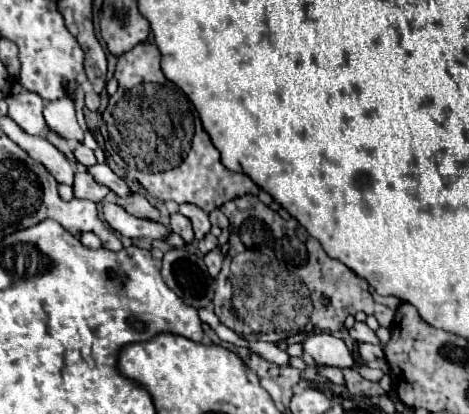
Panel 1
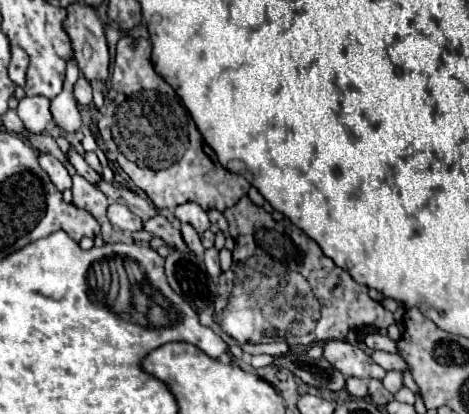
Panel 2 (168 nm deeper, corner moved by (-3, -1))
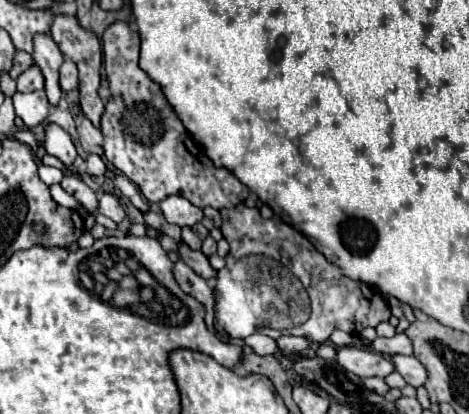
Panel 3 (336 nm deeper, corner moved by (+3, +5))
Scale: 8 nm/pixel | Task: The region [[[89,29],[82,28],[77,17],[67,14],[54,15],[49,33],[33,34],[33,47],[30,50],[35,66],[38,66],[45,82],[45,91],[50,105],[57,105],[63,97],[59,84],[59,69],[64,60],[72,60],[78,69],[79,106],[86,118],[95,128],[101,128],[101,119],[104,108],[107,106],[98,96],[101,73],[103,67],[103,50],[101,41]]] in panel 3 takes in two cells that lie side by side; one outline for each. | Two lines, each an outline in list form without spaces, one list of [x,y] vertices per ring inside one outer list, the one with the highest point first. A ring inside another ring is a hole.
[[[67,14],[54,15],[49,29],[54,42],[60,48],[61,54],[65,60],[72,60],[78,69],[79,85],[79,106],[86,118],[92,122],[95,128],[101,128],[101,119],[104,115],[104,108],[107,106],[98,96],[98,88],[100,86],[101,73],[103,67],[103,50],[101,50],[101,41],[96,38],[97,36],[89,29],[82,28],[77,21],[77,17]]]
[[[51,33],[33,34],[33,47],[30,53],[35,66],[38,66],[44,78],[45,91],[50,105],[57,105],[64,98],[59,84],[59,69],[65,58]]]

